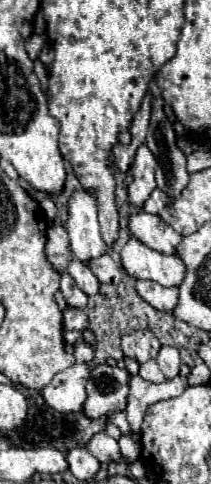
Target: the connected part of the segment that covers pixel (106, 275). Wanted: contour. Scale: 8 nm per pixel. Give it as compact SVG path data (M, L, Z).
M104 254L96 260L90 260L90 270L94 272L94 276L100 280L100 282L106 282L106 284L120 284L122 280L122 270L118 268L118 264L114 262L114 258L110 254Z

